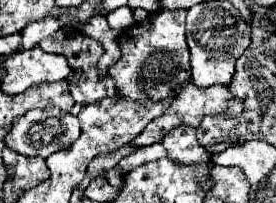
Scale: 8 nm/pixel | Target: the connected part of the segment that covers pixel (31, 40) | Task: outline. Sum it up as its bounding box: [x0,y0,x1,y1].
[20,17,62,49]

